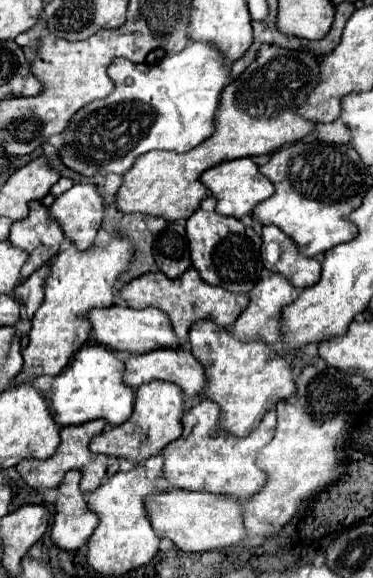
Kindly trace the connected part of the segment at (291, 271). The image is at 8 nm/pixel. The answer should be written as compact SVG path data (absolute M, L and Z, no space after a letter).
M273 224L263 226L263 246L267 246L269 242L277 242L281 246L281 256L279 256L277 264L269 264L265 260L265 266L271 272L279 272L279 274L287 276L287 280L295 288L313 286L319 280L319 276L321 276L321 262L301 254L299 246L293 242L293 238L289 238L283 232L279 232L279 228L273 226Z

